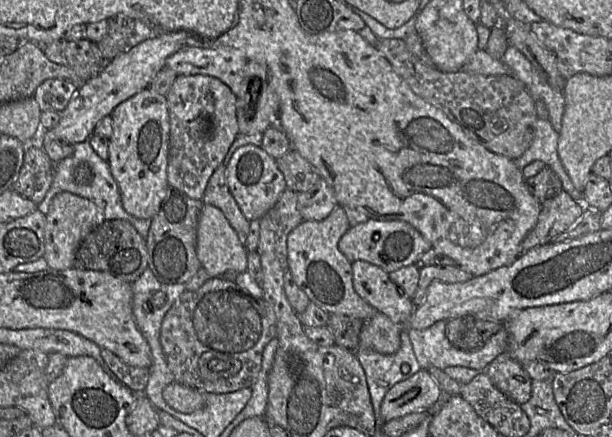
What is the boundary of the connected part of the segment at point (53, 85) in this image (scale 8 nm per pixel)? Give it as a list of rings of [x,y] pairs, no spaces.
[[[47,79],[35,90],[32,98],[42,111],[61,112],[66,108],[78,86],[64,79]]]

